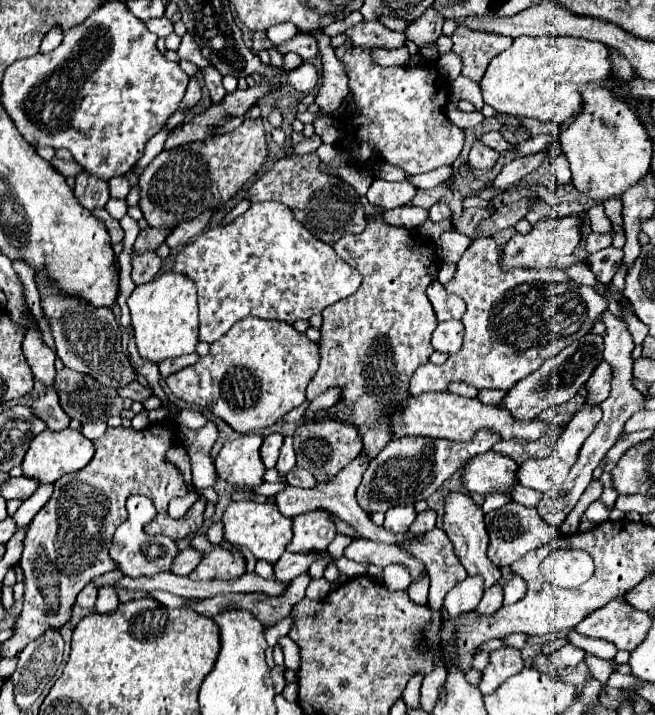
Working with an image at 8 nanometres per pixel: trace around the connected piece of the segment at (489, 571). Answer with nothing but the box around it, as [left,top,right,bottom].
[444,494,500,588]

